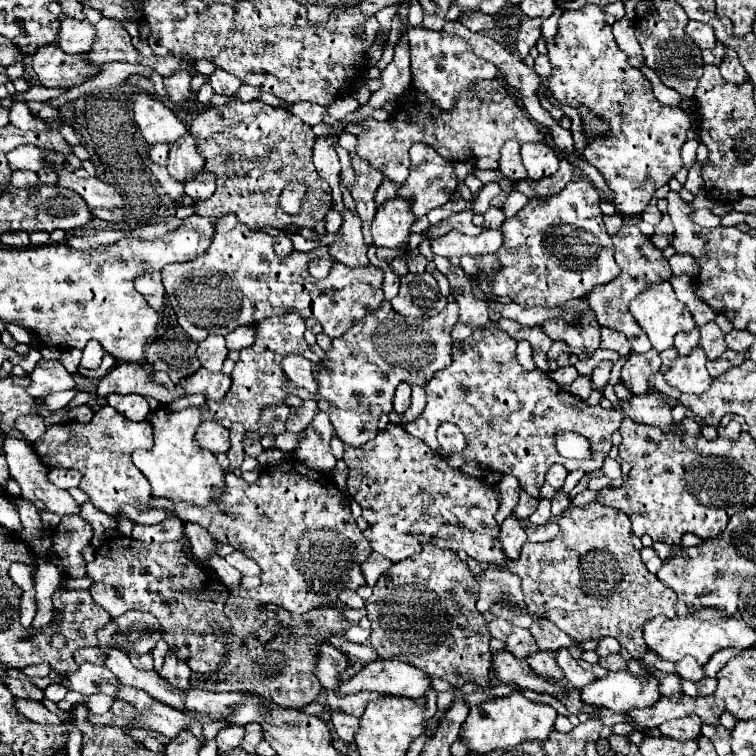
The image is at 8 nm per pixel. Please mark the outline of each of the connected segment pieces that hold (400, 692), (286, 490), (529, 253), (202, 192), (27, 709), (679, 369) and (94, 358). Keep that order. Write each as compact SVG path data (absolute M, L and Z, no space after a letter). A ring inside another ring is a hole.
M379 659L365 665L357 675L343 683L341 695L359 691L377 691L383 695L419 699L425 697L425 689L431 685L431 677L421 669L415 669L399 659Z
M283 461L273 467L265 467L255 483L247 483L241 477L235 477L233 473L225 475L225 493L219 497L219 501L211 501L205 507L189 505L189 503L169 503L163 499L151 499L149 507L161 507L167 511L173 511L181 521L193 521L201 527L205 527L219 543L229 543L237 551L243 551L247 557L251 557L261 567L261 585L245 591L245 589L231 589L233 595L239 597L251 597L261 603L275 603L291 613L305 613L311 607L325 607L337 601L341 589L357 589L359 585L365 585L365 577L361 573L361 565L369 559L373 553L369 549L369 543L365 541L363 531L357 527L355 519L351 519L351 509L343 507L343 493L331 483L323 481L329 479L323 473L317 473L299 461Z
M579 179L569 181L559 195L553 195L549 199L531 199L521 211L505 219L501 225L503 245L497 251L501 271L495 275L493 293L497 297L507 295L523 307L553 307L569 299L583 297L593 287L613 281L619 275L619 267L613 259L613 241L607 235L599 203L599 191L587 179Z
M199 171L189 183L185 183L185 193L191 199L207 199L215 191L215 175L209 171Z
M17 699L15 709L23 717L27 717L29 721L35 721L35 723L41 723L41 725L57 725L57 723L61 723L61 719L55 713L51 713L43 703L33 701L33 699Z
M695 347L689 355L677 357L671 365L671 369L665 373L665 381L673 387L679 389L681 393L703 393L711 385L711 377L705 369L707 357L701 347Z
M89 341L89 343L85 345L85 349L83 349L81 367L85 367L85 369L93 369L93 371L99 369L103 355L105 355L105 351L101 349L101 345L99 345L97 341Z

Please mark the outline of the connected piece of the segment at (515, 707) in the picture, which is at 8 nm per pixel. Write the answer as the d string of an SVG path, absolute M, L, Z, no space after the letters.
M513 691L509 697L499 697L499 699L473 705L465 719L465 725L461 725L459 739L473 753L489 753L493 749L507 749L523 741L545 741L545 737L549 737L549 733L553 731L555 717L557 717L557 711L553 707L533 703L521 693Z

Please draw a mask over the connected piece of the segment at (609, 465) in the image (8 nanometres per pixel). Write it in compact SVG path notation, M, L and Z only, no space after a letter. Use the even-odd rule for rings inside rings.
M605 457L603 467L601 467L601 473L603 473L605 477L609 477L609 479L617 479L617 477L621 477L619 463L617 463L615 459L611 459L611 457Z

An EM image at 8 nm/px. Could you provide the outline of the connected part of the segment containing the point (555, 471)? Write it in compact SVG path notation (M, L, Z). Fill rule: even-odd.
M553 465L553 467L549 467L549 471L547 471L547 483L549 483L553 489L561 489L565 477L567 477L567 469L565 469L563 465Z

